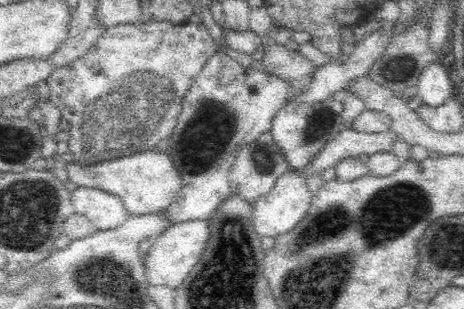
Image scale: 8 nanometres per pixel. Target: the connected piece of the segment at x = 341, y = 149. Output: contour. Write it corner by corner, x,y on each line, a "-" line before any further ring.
344,128
340,134
327,142
318,154
314,154
304,168
300,168
300,170
291,168
291,170
300,173
307,184
310,177
314,175
322,177
324,171
334,169
344,159
358,158
362,154
370,156
376,153
390,152
392,142
398,139
395,133
396,131
368,134

